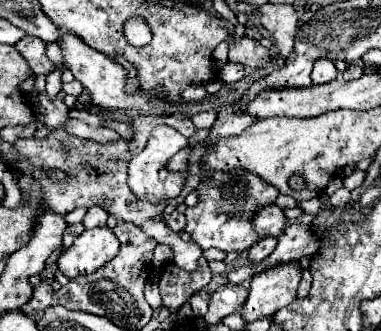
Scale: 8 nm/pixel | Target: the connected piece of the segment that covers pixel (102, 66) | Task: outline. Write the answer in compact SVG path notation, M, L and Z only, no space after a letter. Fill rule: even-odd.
M60 31L60 51L62 51L62 59L66 63L66 67L72 71L74 79L80 81L84 85L84 89L90 91L92 103L106 107L106 109L130 109L130 107L138 107L144 115L168 115L174 113L172 107L168 107L166 103L154 99L154 97L146 97L144 93L126 93L124 91L124 81L126 81L126 69L122 65L118 65L116 61L112 61L110 57L106 57L104 53L92 49L90 45L86 45L84 41L80 41L78 35L68 33L68 31Z

